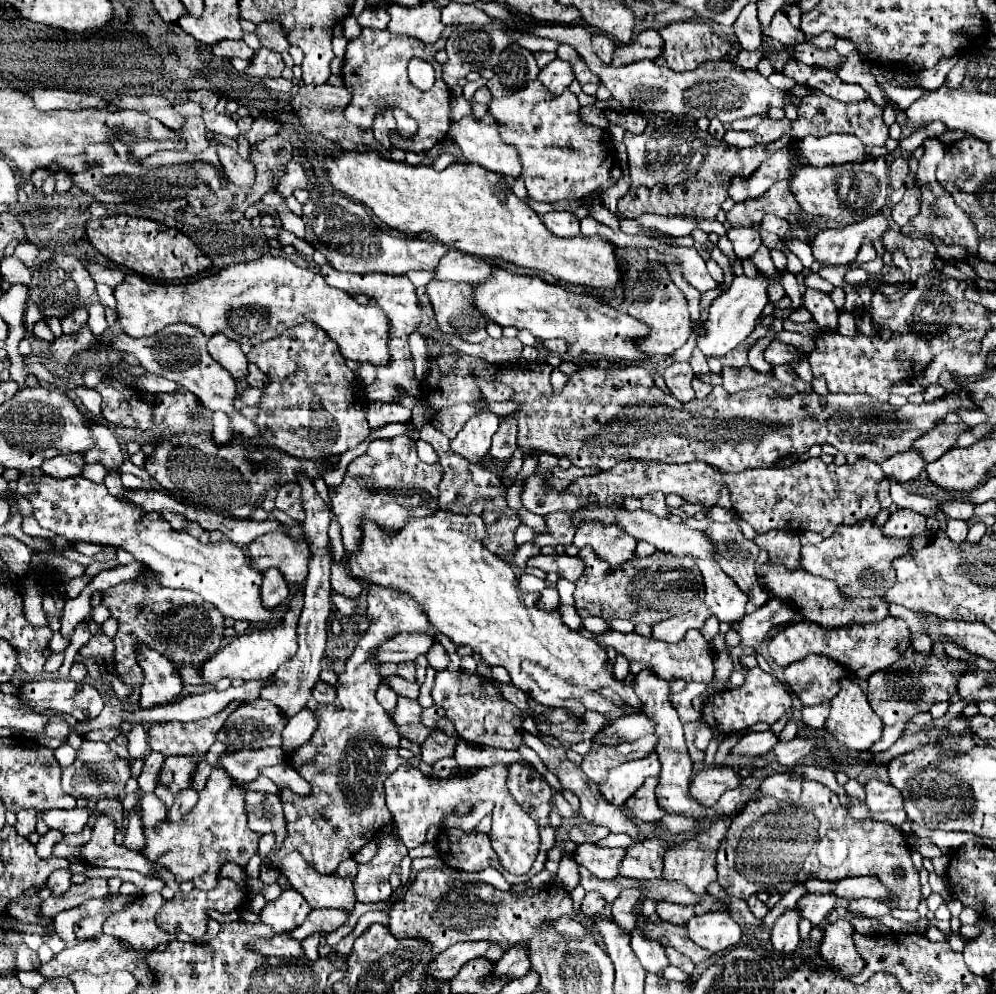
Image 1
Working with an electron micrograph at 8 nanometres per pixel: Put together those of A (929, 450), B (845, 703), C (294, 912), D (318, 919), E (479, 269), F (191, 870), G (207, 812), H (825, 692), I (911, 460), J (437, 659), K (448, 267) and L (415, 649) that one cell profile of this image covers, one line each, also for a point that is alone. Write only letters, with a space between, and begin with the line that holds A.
A
B
C
D
E K
F G
H
I
J
L

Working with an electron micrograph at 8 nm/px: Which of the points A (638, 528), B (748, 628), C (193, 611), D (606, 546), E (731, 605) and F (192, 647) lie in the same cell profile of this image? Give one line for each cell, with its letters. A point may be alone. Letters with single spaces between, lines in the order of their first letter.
A
B
C F
D
E

